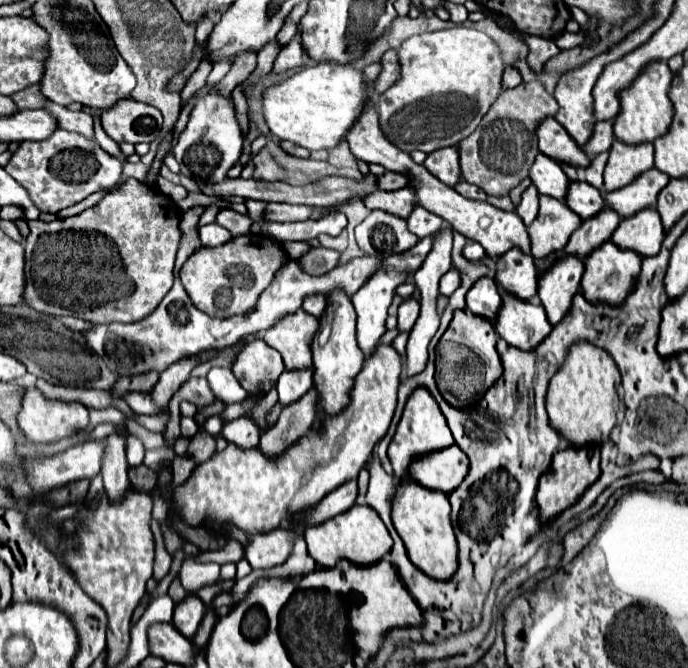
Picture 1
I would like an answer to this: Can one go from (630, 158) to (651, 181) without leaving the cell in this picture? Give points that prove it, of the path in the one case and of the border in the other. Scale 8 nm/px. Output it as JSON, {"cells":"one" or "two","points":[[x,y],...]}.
{"cells":"two","points":[[609,193],[628,187],[628,184],[635,183],[635,181],[639,179],[639,177],[643,175],[644,172],[651,171],[651,169],[655,167]]}

